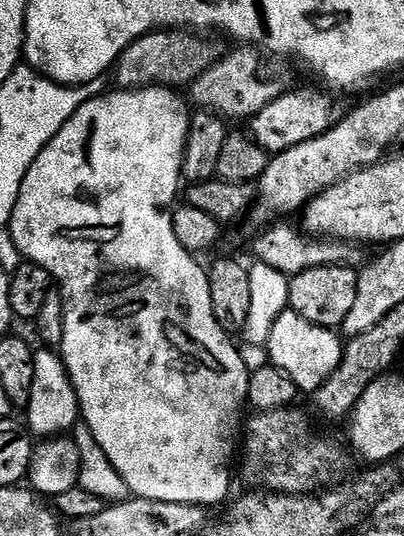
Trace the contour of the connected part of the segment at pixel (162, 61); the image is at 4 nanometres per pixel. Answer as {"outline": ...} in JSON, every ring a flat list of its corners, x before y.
{"outline":[[162,30,148,32,123,50,115,65,118,89,126,88,171,88,192,85,207,69,222,56,227,48,217,38,206,38,192,30]]}

